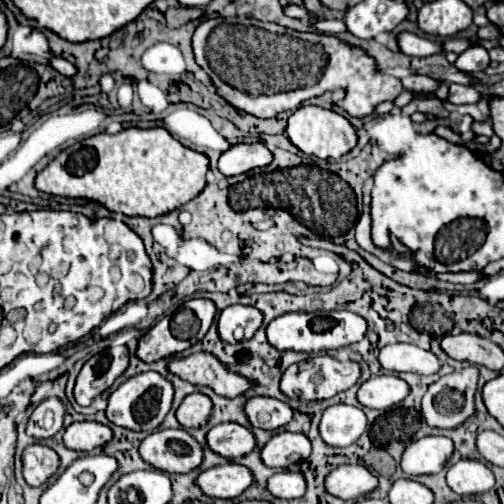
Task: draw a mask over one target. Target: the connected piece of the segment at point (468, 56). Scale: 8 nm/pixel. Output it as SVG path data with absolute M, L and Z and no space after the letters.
M480 44L466 48L462 54L458 54L458 60L454 62L454 66L456 66L458 70L468 72L468 74L482 72L488 64L490 64L488 52L486 52L486 48L480 46Z

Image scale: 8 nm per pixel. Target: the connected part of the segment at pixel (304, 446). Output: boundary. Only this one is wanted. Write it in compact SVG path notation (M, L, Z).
M278 432L260 450L260 458L270 468L288 468L310 454L310 440L304 434Z

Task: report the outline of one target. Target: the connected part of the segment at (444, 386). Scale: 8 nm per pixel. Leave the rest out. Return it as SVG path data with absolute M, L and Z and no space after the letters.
M466 366L436 380L422 398L422 414L430 426L456 428L474 414L478 368Z

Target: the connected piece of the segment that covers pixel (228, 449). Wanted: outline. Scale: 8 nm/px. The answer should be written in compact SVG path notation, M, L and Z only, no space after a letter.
M226 422L210 428L206 434L206 442L212 452L230 460L246 456L256 446L254 434L248 428L234 422Z

